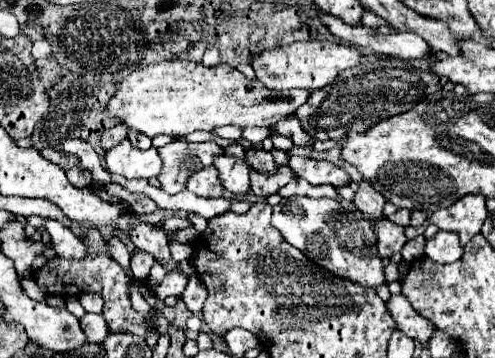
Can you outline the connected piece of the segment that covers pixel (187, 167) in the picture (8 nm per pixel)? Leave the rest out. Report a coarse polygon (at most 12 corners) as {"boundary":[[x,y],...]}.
{"boundary":[[173,141],[159,149],[163,191],[185,189],[191,173],[213,163],[213,143]]}

